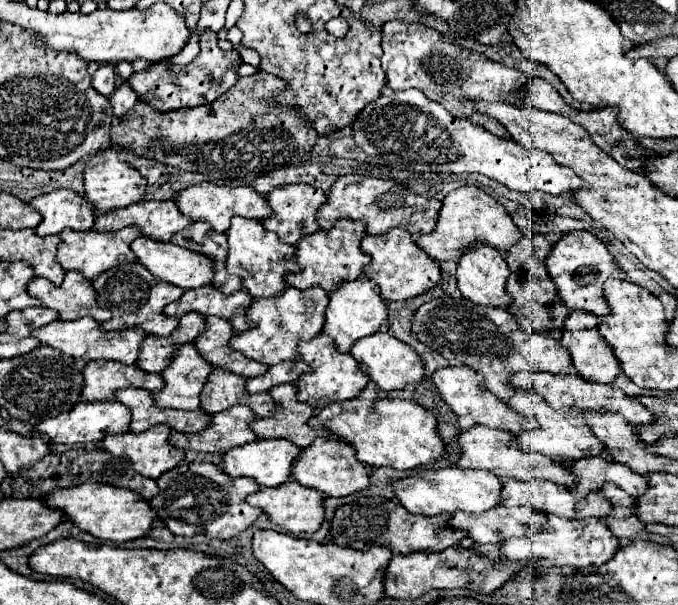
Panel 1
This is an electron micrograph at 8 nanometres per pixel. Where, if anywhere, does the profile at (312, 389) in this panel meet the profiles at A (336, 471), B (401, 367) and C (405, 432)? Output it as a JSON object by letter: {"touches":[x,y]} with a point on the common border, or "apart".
{"A":"apart","B":{"touches":[360,365]},"C":{"touches":[337,401]}}

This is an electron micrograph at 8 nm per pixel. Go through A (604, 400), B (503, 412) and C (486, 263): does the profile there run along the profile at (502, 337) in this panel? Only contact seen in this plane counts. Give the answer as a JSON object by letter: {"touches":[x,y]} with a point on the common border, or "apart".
{"A":{"touches":[537,372]},"B":{"touches":[484,382]},"C":{"touches":[483,305]}}

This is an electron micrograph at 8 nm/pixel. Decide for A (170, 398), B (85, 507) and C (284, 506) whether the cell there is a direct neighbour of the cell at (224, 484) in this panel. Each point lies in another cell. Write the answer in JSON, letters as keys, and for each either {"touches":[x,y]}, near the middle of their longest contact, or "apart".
{"A":"apart","B":{"touches":[153,508]},"C":{"touches":[250,503]}}

